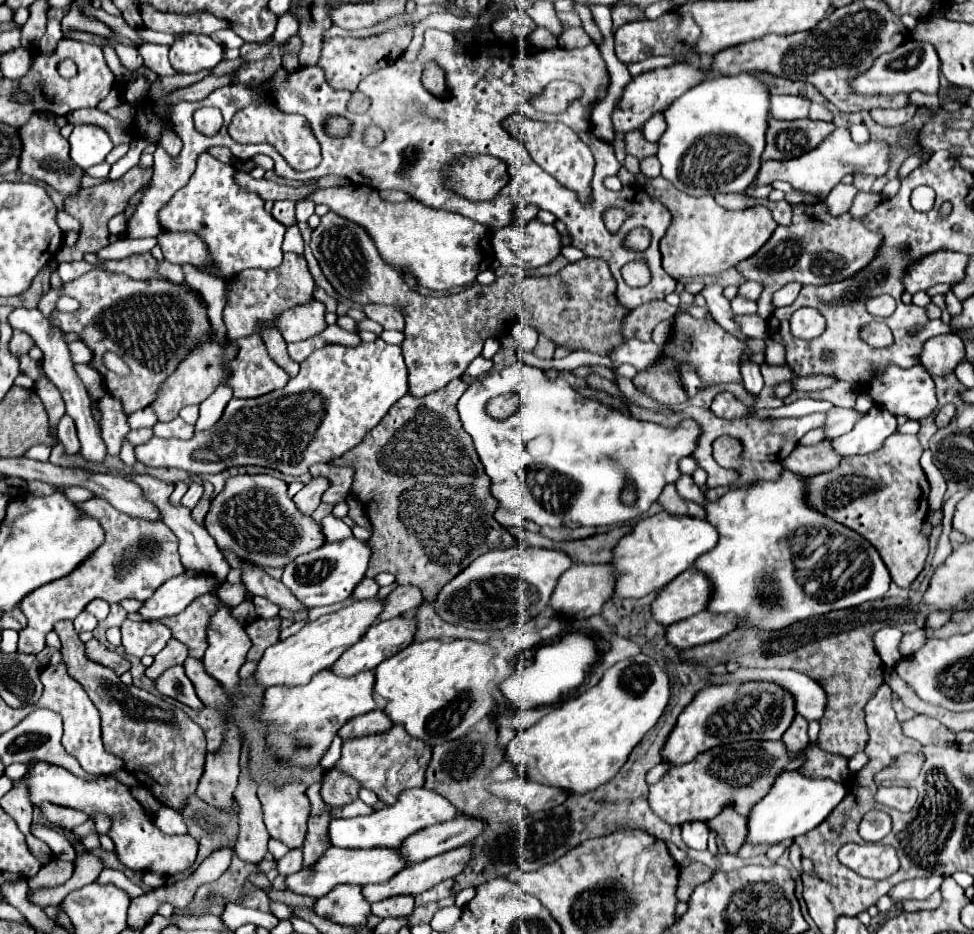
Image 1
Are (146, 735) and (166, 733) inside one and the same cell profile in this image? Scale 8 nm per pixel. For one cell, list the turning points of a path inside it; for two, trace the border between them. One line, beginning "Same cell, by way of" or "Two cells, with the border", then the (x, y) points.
Same cell, by way of (156, 732)

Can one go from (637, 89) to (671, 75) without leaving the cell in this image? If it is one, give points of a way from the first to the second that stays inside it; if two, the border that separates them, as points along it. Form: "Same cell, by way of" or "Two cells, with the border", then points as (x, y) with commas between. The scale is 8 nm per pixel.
Same cell, by way of (656, 84)

